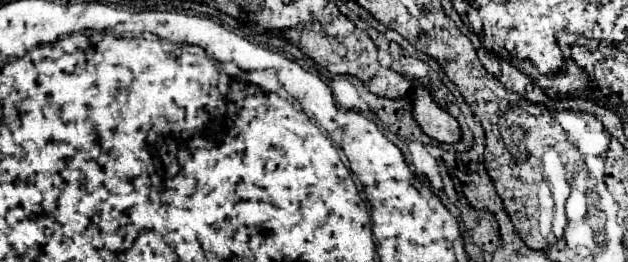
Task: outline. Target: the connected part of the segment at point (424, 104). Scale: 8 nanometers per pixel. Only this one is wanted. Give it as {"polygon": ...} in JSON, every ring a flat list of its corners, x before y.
{"polygon":[[417,84,417,94,415,94,413,118,417,120,421,130,427,136,435,138,437,142,453,144,453,142,459,142,459,138,461,138,457,120,449,112,439,108,439,104,433,102,431,94,419,84]]}

